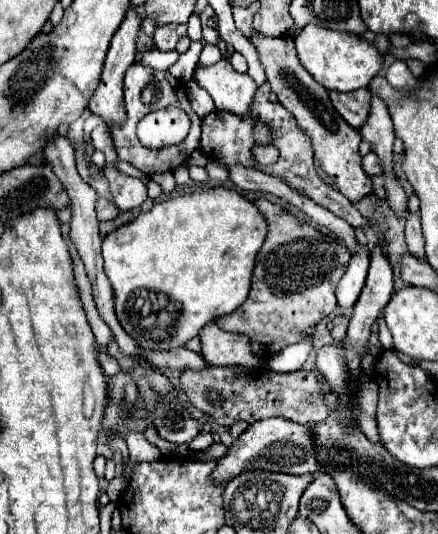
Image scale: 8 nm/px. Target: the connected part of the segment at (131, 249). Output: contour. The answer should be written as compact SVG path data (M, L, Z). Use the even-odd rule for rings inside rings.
M218 187L218 189L208 189L208 191L202 191L202 193L174 197L174 199L168 199L168 201L158 201L148 213L140 213L132 223L118 227L116 231L112 231L110 235L106 235L102 239L104 273L106 273L106 277L110 279L110 285L112 285L114 309L116 309L116 317L118 317L120 325L144 349L176 349L176 347L182 347L188 339L196 337L198 331L208 321L214 321L216 317L228 315L230 311L238 309L246 301L246 295L250 291L250 275L252 275L252 269L254 269L254 259L256 259L256 253L260 251L264 239L266 239L266 221L262 219L260 211L254 207L254 203L250 203L248 199L244 199L242 195L238 195L230 189ZM190 283L196 283L196 293L192 293L192 295L190 295Z

